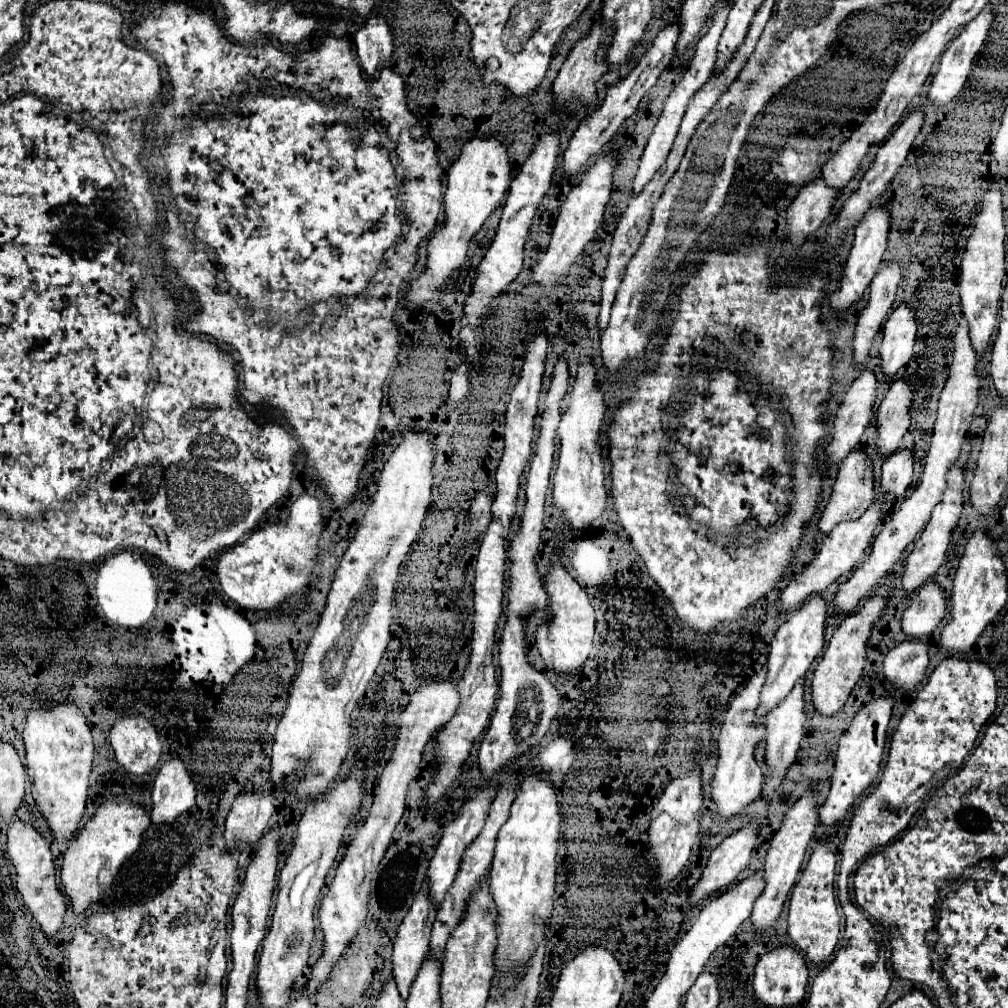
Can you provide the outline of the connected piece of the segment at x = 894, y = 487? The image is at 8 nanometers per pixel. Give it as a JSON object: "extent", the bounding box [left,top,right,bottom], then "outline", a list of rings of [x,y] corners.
{"extent":[881,450,913,498],"outline":[[[897,450],[883,464],[881,494],[901,498],[913,480],[913,454],[909,450]]]}

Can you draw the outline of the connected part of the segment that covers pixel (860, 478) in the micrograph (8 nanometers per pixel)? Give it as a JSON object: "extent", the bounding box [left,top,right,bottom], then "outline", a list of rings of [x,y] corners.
{"extent":[819,450,875,536],"outline":[[[853,450],[853,454],[847,456],[845,462],[841,462],[841,466],[839,466],[831,498],[819,518],[819,532],[827,536],[839,522],[857,520],[873,504],[873,496],[875,496],[875,492],[873,492],[873,464],[863,458],[861,450]]]}

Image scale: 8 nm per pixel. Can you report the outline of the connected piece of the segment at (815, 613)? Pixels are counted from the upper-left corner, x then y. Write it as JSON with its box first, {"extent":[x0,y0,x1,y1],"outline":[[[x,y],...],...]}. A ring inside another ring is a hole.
{"extent":[755,598,827,720],"outline":[[[809,598],[797,612],[793,612],[777,630],[773,642],[771,642],[771,652],[767,660],[767,678],[761,688],[761,698],[759,706],[755,710],[755,716],[761,720],[765,718],[773,708],[777,708],[791,688],[797,684],[799,678],[807,674],[807,670],[813,666],[815,658],[823,650],[825,642],[825,612],[827,612],[827,602],[823,598]]]}

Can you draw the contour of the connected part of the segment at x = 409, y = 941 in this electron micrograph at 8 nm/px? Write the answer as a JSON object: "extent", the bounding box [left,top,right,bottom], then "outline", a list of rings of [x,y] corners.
{"extent":[393,884,435,1000],"outline":[[[423,884],[421,892],[415,896],[413,904],[411,904],[411,910],[409,914],[405,916],[399,932],[397,932],[397,938],[393,942],[393,976],[395,976],[395,982],[397,982],[397,990],[401,994],[403,1000],[409,998],[409,988],[413,984],[413,980],[417,978],[423,962],[427,960],[427,948],[429,948],[429,936],[431,936],[431,926],[433,926],[433,920],[435,920],[435,908],[429,904],[429,896],[425,896],[427,892],[427,884]]]}

